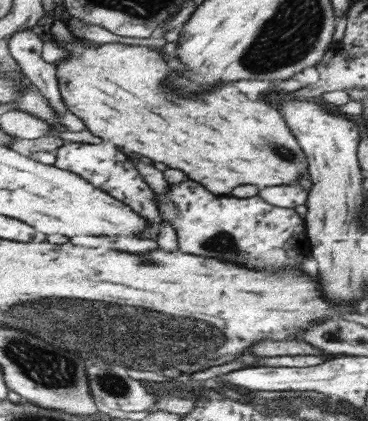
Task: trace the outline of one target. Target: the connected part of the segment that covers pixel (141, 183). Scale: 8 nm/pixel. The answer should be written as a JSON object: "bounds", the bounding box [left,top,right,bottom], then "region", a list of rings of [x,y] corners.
{"bounds":[56,142,164,238],"region":[[[66,142],[61,145],[58,150],[58,158],[56,165],[65,170],[70,170],[79,176],[85,177],[89,182],[96,187],[103,189],[108,194],[127,203],[137,213],[147,216],[151,222],[155,222],[155,230],[151,230],[151,234],[143,234],[139,238],[159,238],[159,230],[161,224],[164,224],[164,218],[159,214],[157,208],[156,193],[149,186],[146,178],[139,172],[135,161],[131,160],[118,149],[107,146],[107,144],[89,144],[87,142]]]}

